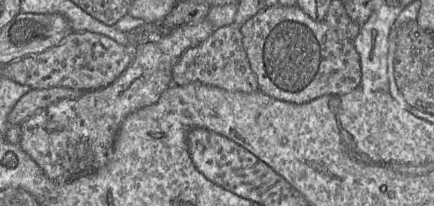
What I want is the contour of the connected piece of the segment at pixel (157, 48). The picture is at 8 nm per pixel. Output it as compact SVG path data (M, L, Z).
M204 19L196 24L169 29L155 40L137 45L133 49L130 65L114 83L101 89L86 91L78 99L60 100L26 119L20 126L21 138L18 144L54 183L68 182L95 172L106 163L123 120L132 112L157 102L161 94L173 84L173 68L182 54L204 42L215 29L218 28Z

